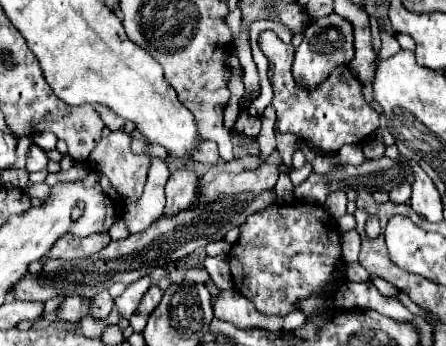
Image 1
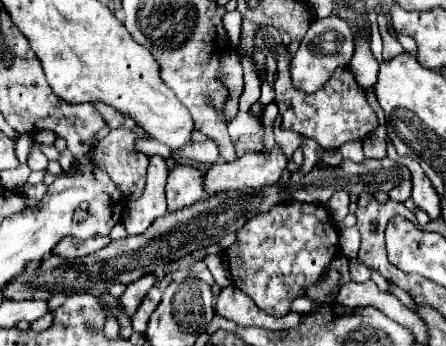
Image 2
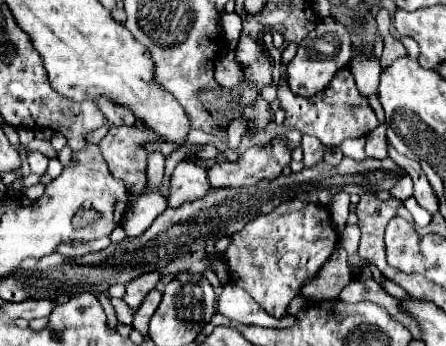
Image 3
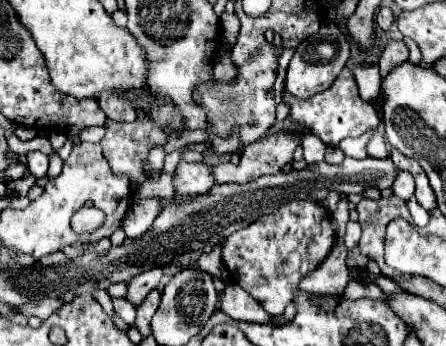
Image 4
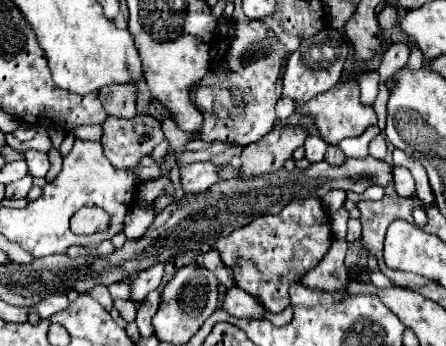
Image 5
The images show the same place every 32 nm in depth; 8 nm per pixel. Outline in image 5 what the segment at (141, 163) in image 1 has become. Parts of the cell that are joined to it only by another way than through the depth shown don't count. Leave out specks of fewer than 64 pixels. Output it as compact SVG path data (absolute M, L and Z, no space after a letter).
M136 114L132 120L120 120L118 116L108 116L100 126L102 126L104 154L116 168L134 168L142 156L152 152L152 148L164 140L160 120L150 114Z

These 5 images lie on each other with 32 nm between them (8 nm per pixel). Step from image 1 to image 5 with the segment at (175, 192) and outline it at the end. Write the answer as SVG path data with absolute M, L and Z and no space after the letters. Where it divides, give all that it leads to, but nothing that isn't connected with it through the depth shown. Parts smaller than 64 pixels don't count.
M194 162L180 166L180 174L182 174L182 188L186 194L204 192L218 182L218 166L214 162Z

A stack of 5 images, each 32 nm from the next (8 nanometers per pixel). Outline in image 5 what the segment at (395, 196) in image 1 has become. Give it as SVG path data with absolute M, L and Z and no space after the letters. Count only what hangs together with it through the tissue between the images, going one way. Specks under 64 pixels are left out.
M394 166L394 182L396 182L396 192L400 196L412 196L414 180L412 180L412 174L406 168Z

